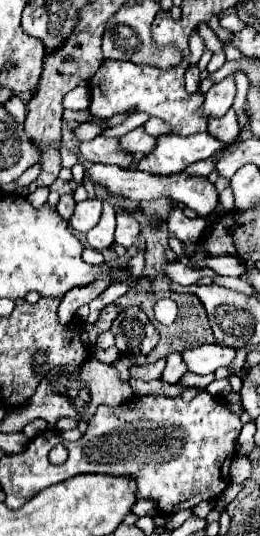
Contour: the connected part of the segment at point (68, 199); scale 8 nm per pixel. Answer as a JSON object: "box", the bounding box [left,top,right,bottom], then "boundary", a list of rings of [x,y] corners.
{"box":[57,194,75,222],"boundary":[[[71,194],[61,196],[61,200],[59,200],[59,204],[57,204],[57,212],[59,212],[59,216],[65,218],[65,220],[69,222],[71,216],[73,216],[73,210],[75,210],[75,200],[73,200],[73,196],[71,196]]]}

